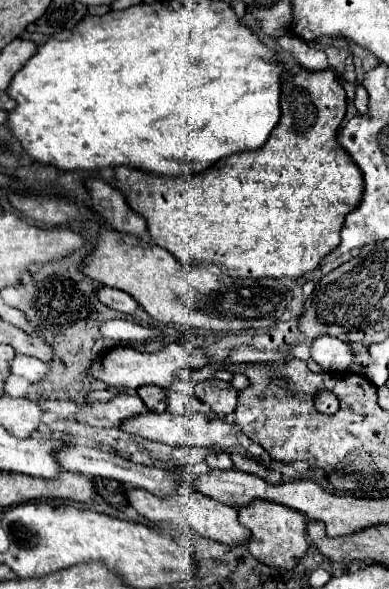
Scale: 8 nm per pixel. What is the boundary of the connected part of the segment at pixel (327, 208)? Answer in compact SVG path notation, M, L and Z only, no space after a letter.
M301 69L299 73L283 79L281 87L283 87L281 89L281 119L275 125L275 129L271 131L267 143L257 151L235 153L229 159L225 157L225 159L217 161L213 167L205 169L203 173L181 175L181 177L157 175L157 173L133 169L133 167L115 167L115 187L123 189L129 207L133 207L133 211L137 211L139 215L145 217L147 229L149 229L149 235L153 237L153 241L159 247L171 251L183 265L193 265L195 261L197 263L213 263L213 265L221 267L223 273L229 273L229 277L249 277L249 279L291 277L291 279L297 279L297 277L313 271L323 261L323 257L327 253L331 253L333 249L339 247L339 243L341 243L339 233L341 233L341 227L345 223L345 215L351 213L353 209L357 209L357 203L361 201L361 195L363 195L363 175L361 175L359 167L351 161L349 153L337 143L337 129L345 117L345 89L343 89L343 85L341 85L341 81L333 69L323 69L323 71Z

